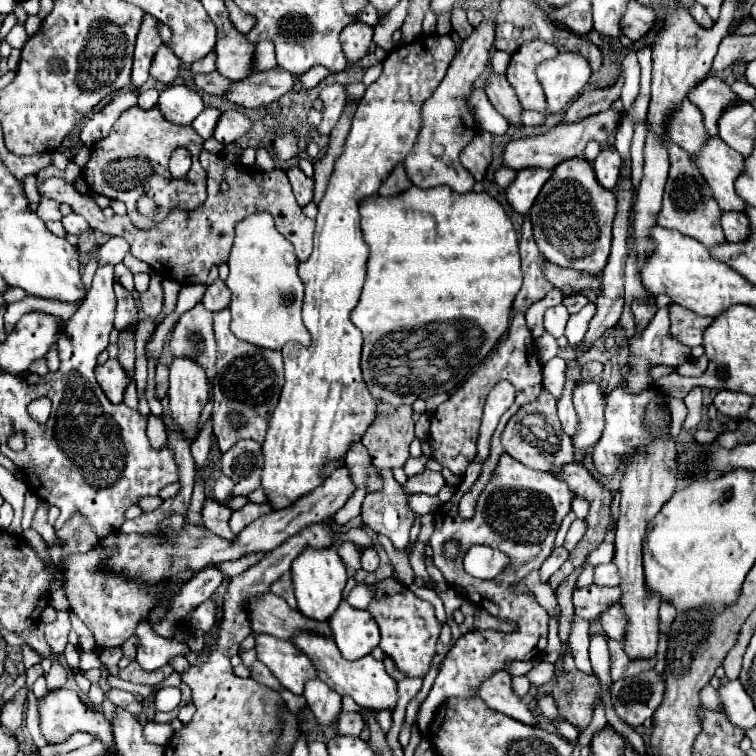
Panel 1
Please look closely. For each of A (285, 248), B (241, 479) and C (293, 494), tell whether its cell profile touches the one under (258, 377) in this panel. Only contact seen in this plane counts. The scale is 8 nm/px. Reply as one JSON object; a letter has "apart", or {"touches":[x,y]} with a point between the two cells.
{"A":{"touches":[245,340]},"B":{"touches":[242,438]},"C":{"touches":[278,397]}}

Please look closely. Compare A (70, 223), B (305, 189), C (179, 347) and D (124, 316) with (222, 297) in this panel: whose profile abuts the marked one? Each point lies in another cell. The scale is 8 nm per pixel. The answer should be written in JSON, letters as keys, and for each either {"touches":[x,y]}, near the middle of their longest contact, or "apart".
{"A":"apart","B":"apart","C":{"touches":[206,307]},"D":"apart"}

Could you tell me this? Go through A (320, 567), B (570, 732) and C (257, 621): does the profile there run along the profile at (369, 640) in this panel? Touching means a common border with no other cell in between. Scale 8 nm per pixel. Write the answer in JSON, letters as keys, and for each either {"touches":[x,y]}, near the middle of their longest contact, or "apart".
{"A":{"touches":[334,611]},"B":"apart","C":{"touches":[329,627]}}

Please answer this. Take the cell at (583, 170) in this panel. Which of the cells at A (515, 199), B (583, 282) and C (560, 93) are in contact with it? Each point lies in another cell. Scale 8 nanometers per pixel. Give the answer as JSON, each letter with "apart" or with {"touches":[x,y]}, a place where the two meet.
{"A":{"touches":[540,191]},"B":{"touches":[572,269]},"C":"apart"}

